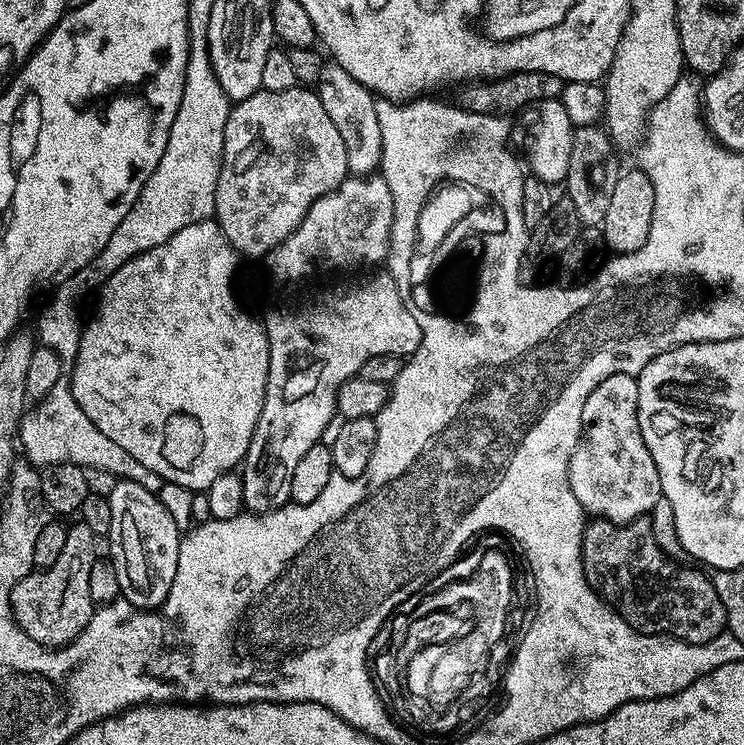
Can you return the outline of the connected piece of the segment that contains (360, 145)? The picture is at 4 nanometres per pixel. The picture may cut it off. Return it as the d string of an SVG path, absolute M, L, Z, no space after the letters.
M326 66L320 75L318 95L330 122L338 129L342 137L342 146L346 146L348 171L361 178L375 173L382 158L381 127L378 126L377 97L362 82L358 82L346 70L337 66Z

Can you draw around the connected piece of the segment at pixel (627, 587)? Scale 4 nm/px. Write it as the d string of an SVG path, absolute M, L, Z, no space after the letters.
M640 516L629 524L589 519L582 538L582 562L588 585L601 600L619 612L635 632L673 636L688 643L710 642L725 631L728 622L711 575L699 567L683 568L675 564L660 549L651 522L648 516Z

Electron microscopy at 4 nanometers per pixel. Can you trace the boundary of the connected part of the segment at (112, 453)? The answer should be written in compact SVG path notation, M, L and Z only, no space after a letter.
M61 382L45 394L39 401L40 406L40 432L21 431L18 436L19 443L24 443L24 452L28 455L28 460L36 464L37 469L48 468L52 464L78 464L85 470L97 468L100 472L109 472L112 478L121 480L139 479L146 490L160 494L163 488L166 488L166 482L154 470L146 470L142 462L132 460L118 442L110 442L90 418L82 411L82 406L74 402L74 394L67 383Z

